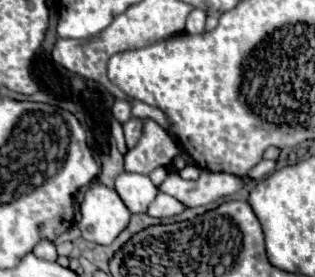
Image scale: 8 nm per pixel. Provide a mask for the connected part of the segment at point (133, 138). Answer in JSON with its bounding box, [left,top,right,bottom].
[124,117,144,149]

